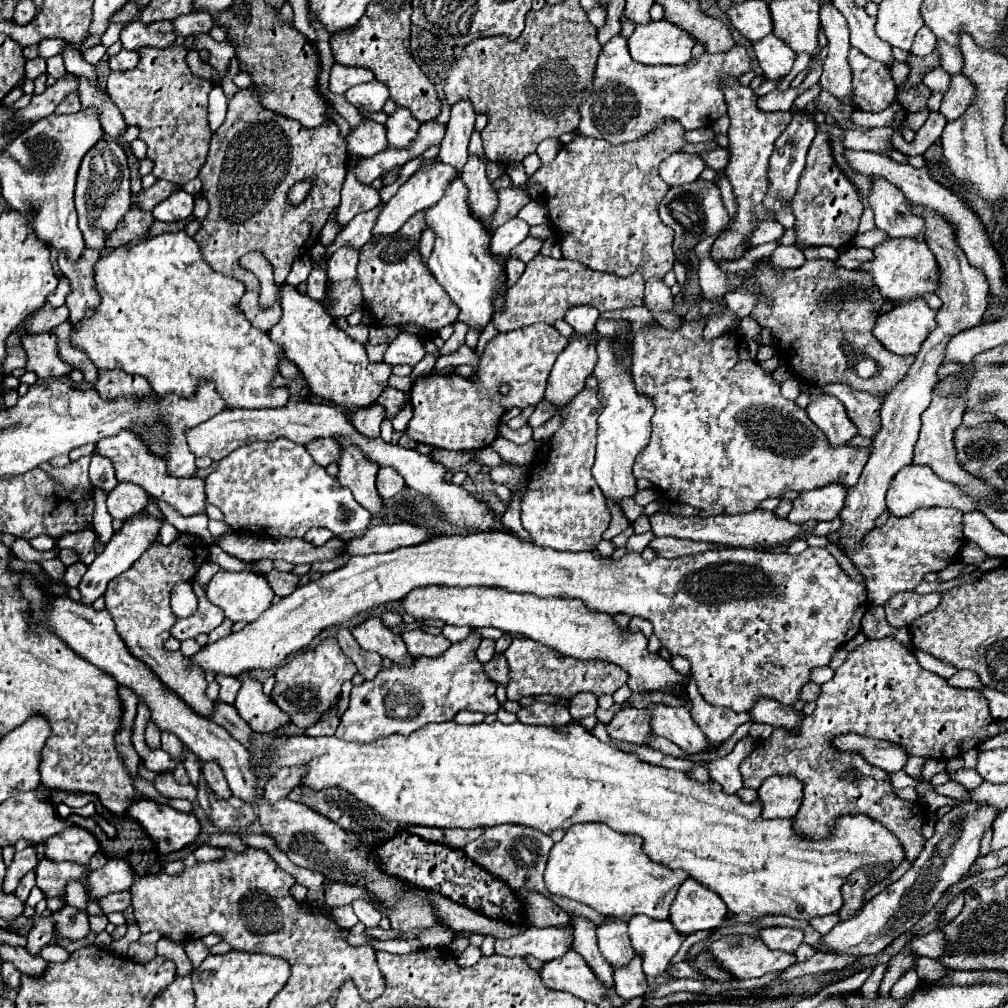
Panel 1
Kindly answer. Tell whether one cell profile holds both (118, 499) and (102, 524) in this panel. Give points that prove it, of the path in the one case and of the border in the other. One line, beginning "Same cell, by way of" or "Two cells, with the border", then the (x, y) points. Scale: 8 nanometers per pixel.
Two cells, with the border (107, 492), (107, 510), (108, 513), (110, 513), (110, 515), (112, 516), (112, 519), (117, 524)

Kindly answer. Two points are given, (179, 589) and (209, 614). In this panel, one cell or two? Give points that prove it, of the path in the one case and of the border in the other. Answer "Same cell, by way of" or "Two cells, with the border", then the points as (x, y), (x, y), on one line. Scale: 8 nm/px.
Two cells, with the border (177, 618), (191, 617), (198, 610), (198, 596), (196, 595), (196, 592), (194, 591), (191, 582)

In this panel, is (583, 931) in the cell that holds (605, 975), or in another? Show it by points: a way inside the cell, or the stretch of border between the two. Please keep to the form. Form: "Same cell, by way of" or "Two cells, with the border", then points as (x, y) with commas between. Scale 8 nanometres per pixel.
Same cell, by way of (596, 953)

